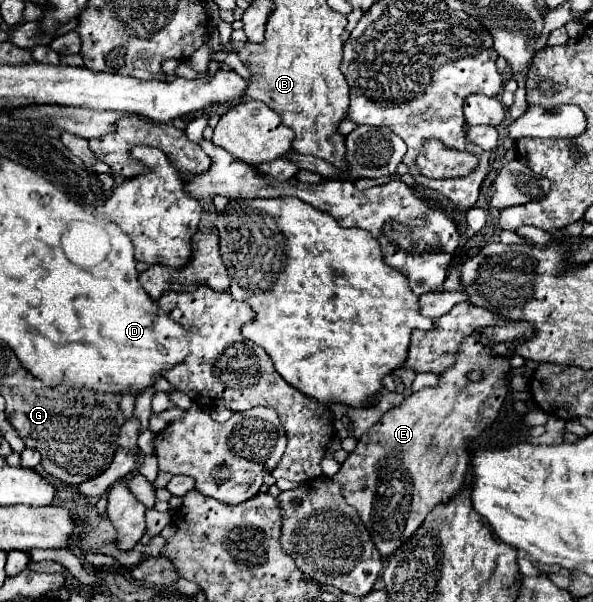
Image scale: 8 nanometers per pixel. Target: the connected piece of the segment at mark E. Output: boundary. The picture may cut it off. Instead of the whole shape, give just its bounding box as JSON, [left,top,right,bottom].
[332,336,510,558]

